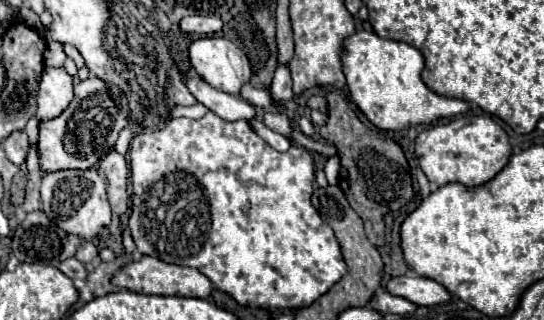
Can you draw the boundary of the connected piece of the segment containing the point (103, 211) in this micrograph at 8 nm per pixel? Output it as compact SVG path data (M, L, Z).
M65 169L45 173L41 181L41 199L45 215L67 233L79 235L91 241L101 227L111 223L111 207L105 193L105 183L97 169Z

